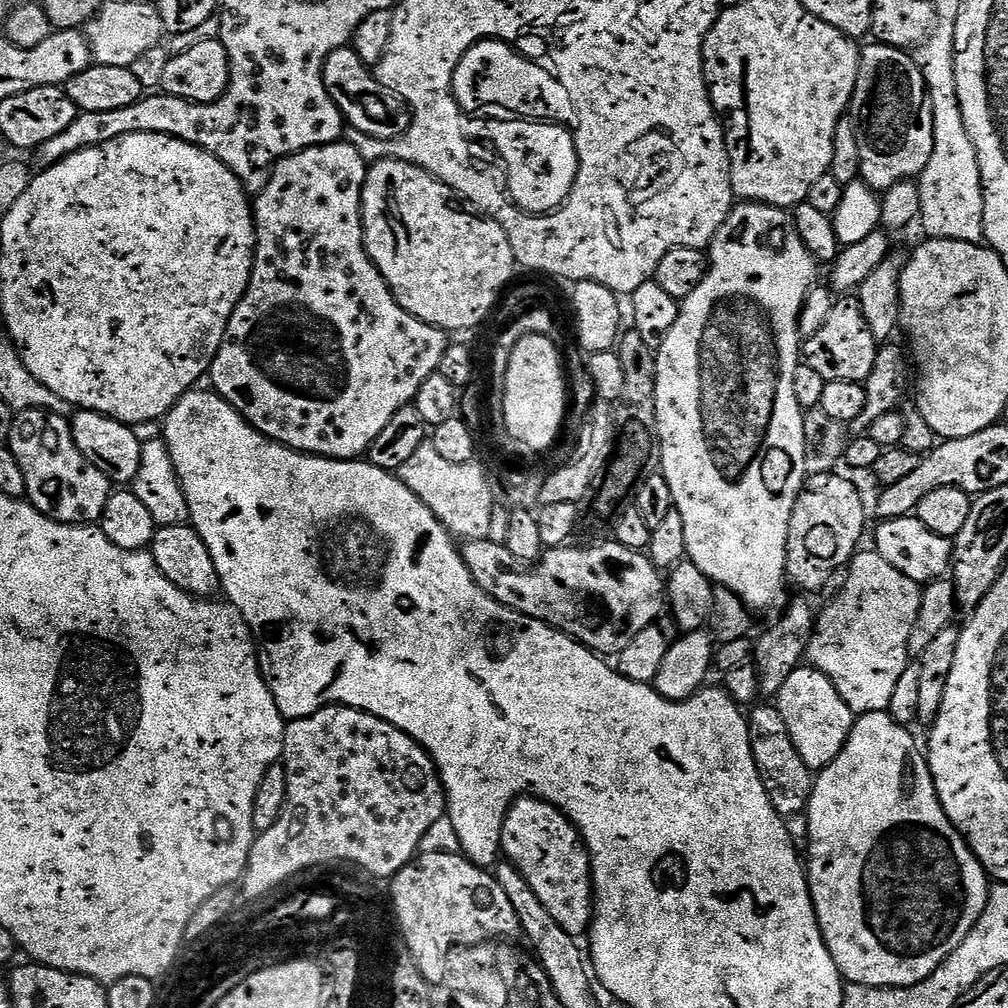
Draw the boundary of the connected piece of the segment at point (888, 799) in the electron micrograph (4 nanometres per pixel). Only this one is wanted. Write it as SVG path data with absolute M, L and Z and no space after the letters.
M868 712L865 716L856 716L850 738L846 738L846 746L842 746L842 754L830 762L830 766L821 768L815 773L812 786L812 797L808 803L808 856L806 852L806 871L808 873L808 889L812 892L812 905L818 918L818 926L822 930L822 938L838 966L840 975L848 984L861 984L871 988L913 988L921 984L970 934L970 930L978 922L982 910L988 901L990 877L984 871L980 860L964 841L964 837L950 822L944 813L944 807L936 793L932 775L928 769L927 755L916 745L909 729L899 724L887 712Z

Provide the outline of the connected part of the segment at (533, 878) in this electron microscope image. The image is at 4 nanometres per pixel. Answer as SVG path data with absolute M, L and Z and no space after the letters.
M521 796L502 817L500 847L507 863L515 866L538 894L542 906L566 930L566 934L583 937L592 927L594 889L592 859L580 831L553 806L535 796Z

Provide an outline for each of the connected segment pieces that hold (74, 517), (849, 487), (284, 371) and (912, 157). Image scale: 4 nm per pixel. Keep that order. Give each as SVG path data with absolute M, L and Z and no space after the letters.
M46 409L17 412L7 447L12 449L14 458L18 458L18 466L22 466L22 474L26 474L27 499L39 512L63 524L92 526L99 521L102 510L106 510L106 502L114 491L114 485L106 474L102 474L102 470L98 470L98 466L94 466L80 453L72 437L69 417L59 416L58 413L59 411Z
M832 472L809 475L790 518L786 576L791 583L793 580L798 587L812 592L851 561L864 536L864 500L846 477L836 475Z
M344 143L319 144L280 160L272 169L264 189L255 197L256 256L252 259L252 277L242 302L238 302L230 318L228 329L222 338L222 346L210 369L211 387L223 400L230 402L230 406L234 406L236 412L241 412L248 423L257 428L263 436L269 436L271 440L277 440L295 452L306 452L309 456L326 456L329 460L363 457L374 442L374 438L382 434L386 422L390 422L390 418L394 418L398 410L415 401L422 382L426 382L426 378L430 378L433 372L439 369L444 351L448 349L450 343L449 337L441 329L411 316L399 304L396 296L388 289L384 275L368 257L368 251L364 248L362 194L369 165L357 150L355 143Z
M879 42L863 45L860 54L860 77L856 83L854 97L854 125L858 150L861 154L860 175L863 183L873 190L886 190L903 180L919 177L930 154L934 154L934 118L928 98L928 87L924 84L922 70L905 49L891 48Z

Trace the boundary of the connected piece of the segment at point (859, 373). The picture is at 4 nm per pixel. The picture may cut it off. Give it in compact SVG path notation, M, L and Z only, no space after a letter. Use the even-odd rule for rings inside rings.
M844 294L833 303L826 322L822 322L818 334L807 337L802 344L802 360L812 369L822 374L824 381L854 382L867 381L870 370L874 370L878 341L870 330L862 314L859 299L852 294Z

